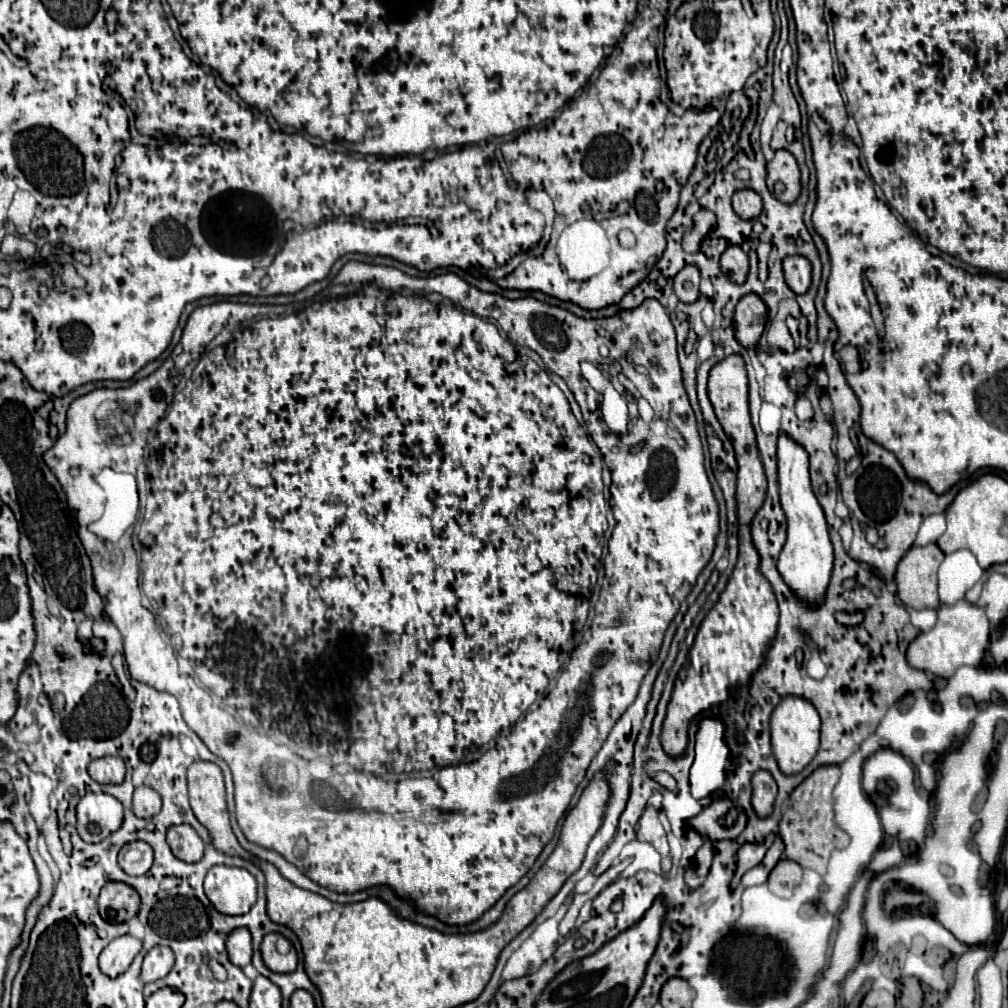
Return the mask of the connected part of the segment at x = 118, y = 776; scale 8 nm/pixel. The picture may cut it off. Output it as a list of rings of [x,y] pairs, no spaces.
[[[105,756],[89,764],[89,776],[99,784],[121,784],[125,780],[125,762],[119,756]]]

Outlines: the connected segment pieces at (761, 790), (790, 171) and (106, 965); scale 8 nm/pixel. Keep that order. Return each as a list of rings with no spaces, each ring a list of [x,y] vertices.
[[[767,770],[755,772],[751,784],[753,784],[753,800],[751,800],[753,808],[759,818],[765,818],[773,810],[773,802],[777,796],[777,784]]]
[[[777,150],[775,158],[767,164],[767,188],[785,204],[793,204],[801,194],[799,166],[787,150]]]
[[[123,934],[123,936],[111,940],[109,946],[99,956],[101,970],[111,978],[123,974],[131,966],[133,958],[141,950],[141,946],[143,946],[143,942],[131,934]]]

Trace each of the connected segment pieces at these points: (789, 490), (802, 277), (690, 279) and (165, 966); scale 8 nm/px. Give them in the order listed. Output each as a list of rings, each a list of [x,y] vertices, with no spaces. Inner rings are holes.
[[[779,434],[777,460],[779,460],[781,508],[787,516],[787,542],[779,554],[777,570],[781,572],[783,580],[789,584],[789,588],[795,592],[797,598],[809,604],[819,604],[823,600],[823,594],[831,578],[833,546],[829,540],[829,530],[823,510],[811,490],[809,454],[793,438],[789,438],[787,434]]]
[[[787,256],[783,260],[783,270],[785,270],[785,282],[787,286],[797,292],[805,294],[811,286],[811,264],[803,256]]]
[[[685,266],[675,276],[675,294],[681,302],[695,302],[699,298],[699,282],[701,274],[695,266]]]
[[[155,946],[153,950],[147,952],[141,968],[141,980],[143,982],[155,982],[171,972],[175,964],[173,950],[167,946]]]

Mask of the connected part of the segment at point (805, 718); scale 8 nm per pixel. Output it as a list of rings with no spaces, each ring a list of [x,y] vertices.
[[[787,696],[771,714],[771,746],[783,774],[801,772],[819,748],[819,714],[815,706],[801,696]]]

